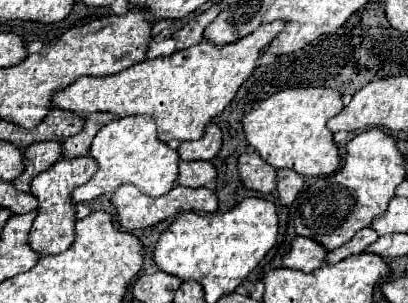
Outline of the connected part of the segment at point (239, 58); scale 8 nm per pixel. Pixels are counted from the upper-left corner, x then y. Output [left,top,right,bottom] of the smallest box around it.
[53,20,285,140]

